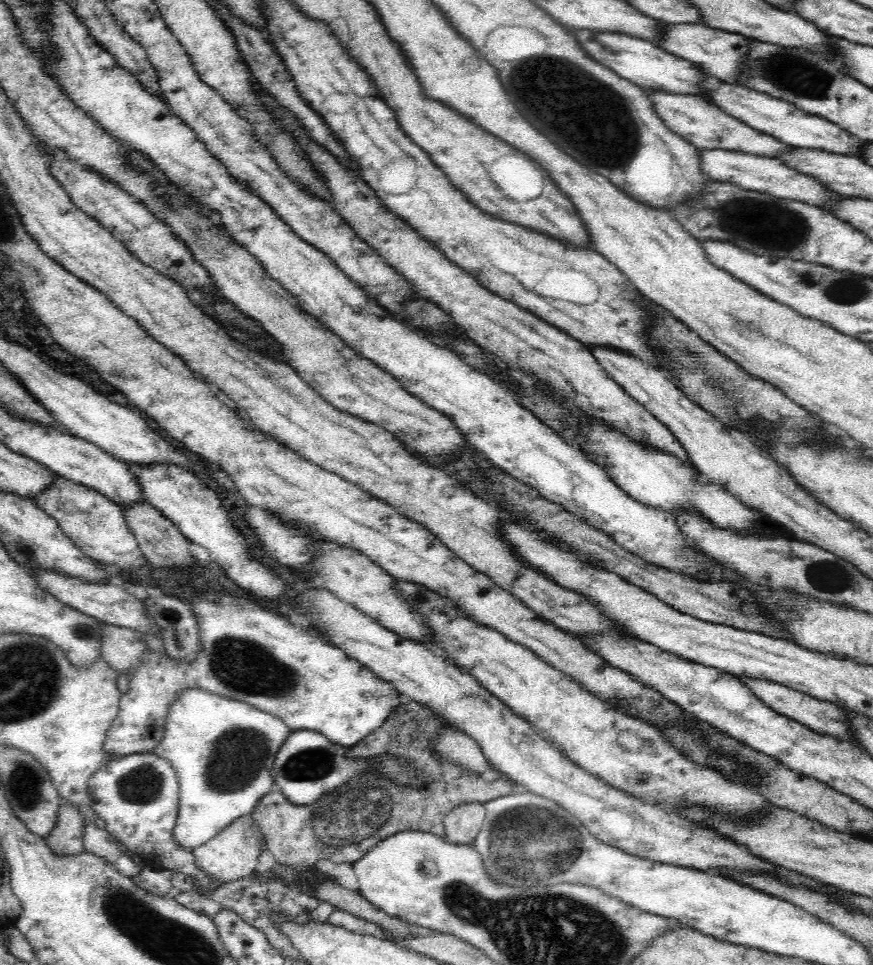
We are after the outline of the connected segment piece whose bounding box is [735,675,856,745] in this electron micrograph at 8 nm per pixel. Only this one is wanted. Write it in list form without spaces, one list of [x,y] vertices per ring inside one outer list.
[[[736,675],[735,678],[744,684],[744,686],[747,686],[768,708],[771,708],[774,712],[780,714],[780,716],[798,721],[814,732],[834,735],[856,745],[851,740],[849,732],[847,732],[849,728],[845,724],[844,713],[834,703],[814,698],[805,692],[788,688],[786,685],[774,682],[773,680],[748,677],[748,675]]]

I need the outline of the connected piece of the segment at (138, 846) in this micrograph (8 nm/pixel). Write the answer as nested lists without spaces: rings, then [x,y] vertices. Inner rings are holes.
[[[153,752],[134,753],[117,757],[104,764],[99,772],[88,780],[88,791],[93,800],[95,814],[105,820],[104,828],[125,848],[140,856],[143,866],[165,868],[188,873],[196,879],[202,891],[222,885],[209,880],[193,865],[189,850],[177,848],[172,840],[172,829],[178,812],[178,783],[171,764]]]

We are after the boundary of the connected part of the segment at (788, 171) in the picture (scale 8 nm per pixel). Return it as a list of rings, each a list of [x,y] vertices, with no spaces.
[[[725,149],[712,151],[700,151],[702,171],[710,179],[724,184],[733,184],[748,191],[769,194],[782,200],[801,202],[814,208],[820,208],[828,213],[834,212],[834,208],[842,202],[843,196],[830,190],[826,185],[820,183],[813,176],[798,172],[786,166],[782,160],[768,159],[750,155],[749,153],[728,152]]]

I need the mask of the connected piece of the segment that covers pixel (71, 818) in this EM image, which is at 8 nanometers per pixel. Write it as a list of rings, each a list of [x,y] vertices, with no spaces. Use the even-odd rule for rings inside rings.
[[[62,804],[58,822],[46,839],[47,848],[56,856],[78,856],[83,852],[82,827],[84,819],[78,808]]]

